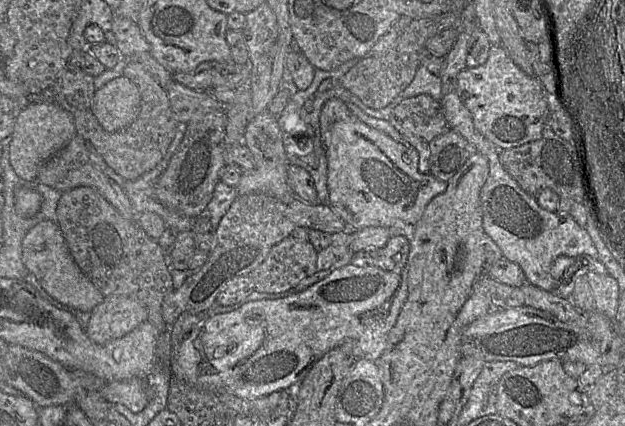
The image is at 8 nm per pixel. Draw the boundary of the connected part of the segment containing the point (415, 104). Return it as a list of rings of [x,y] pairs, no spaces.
[[[427,94],[403,99],[388,122],[402,137],[415,136],[428,143],[449,129],[440,103]]]

